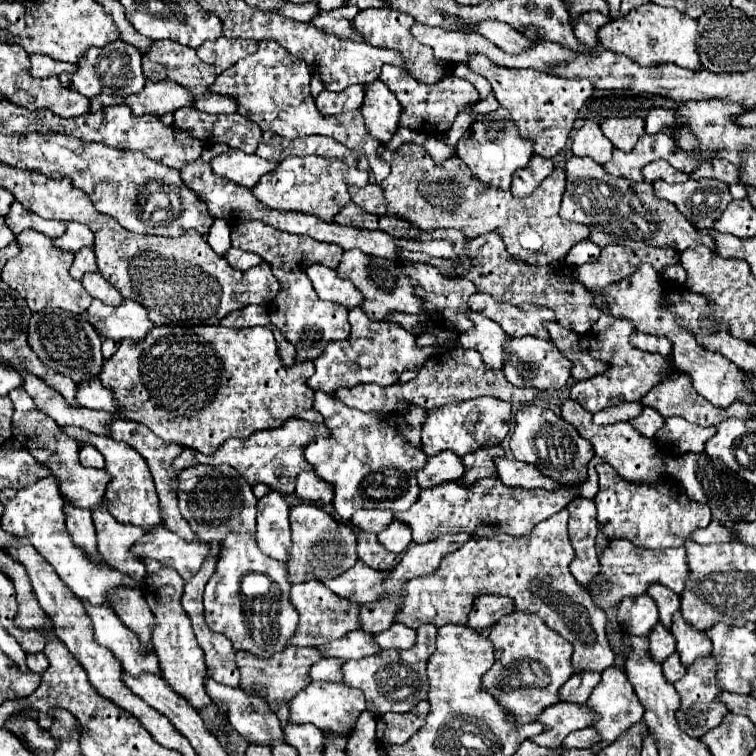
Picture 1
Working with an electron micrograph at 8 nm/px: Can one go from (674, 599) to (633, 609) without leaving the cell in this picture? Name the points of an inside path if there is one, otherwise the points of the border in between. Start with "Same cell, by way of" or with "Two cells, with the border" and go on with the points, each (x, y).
Two cells, with the border (646, 593), (648, 594), (648, 596), (650, 596), (650, 598), (653, 598), (654, 602), (656, 603), (659, 612), (659, 621)

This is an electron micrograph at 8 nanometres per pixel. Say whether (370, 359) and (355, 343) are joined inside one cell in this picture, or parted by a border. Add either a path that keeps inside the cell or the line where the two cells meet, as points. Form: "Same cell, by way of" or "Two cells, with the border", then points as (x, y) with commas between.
Same cell, by way of (371, 356)

